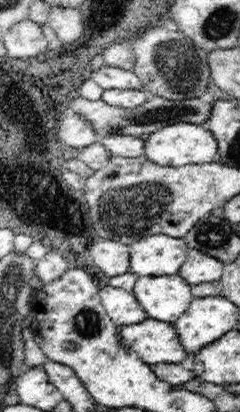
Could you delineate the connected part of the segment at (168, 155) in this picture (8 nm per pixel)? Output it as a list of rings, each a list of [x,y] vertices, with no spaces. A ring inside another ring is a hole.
[[[177,122],[163,126],[145,140],[144,155],[159,166],[181,167],[213,162],[218,142],[201,124]]]

